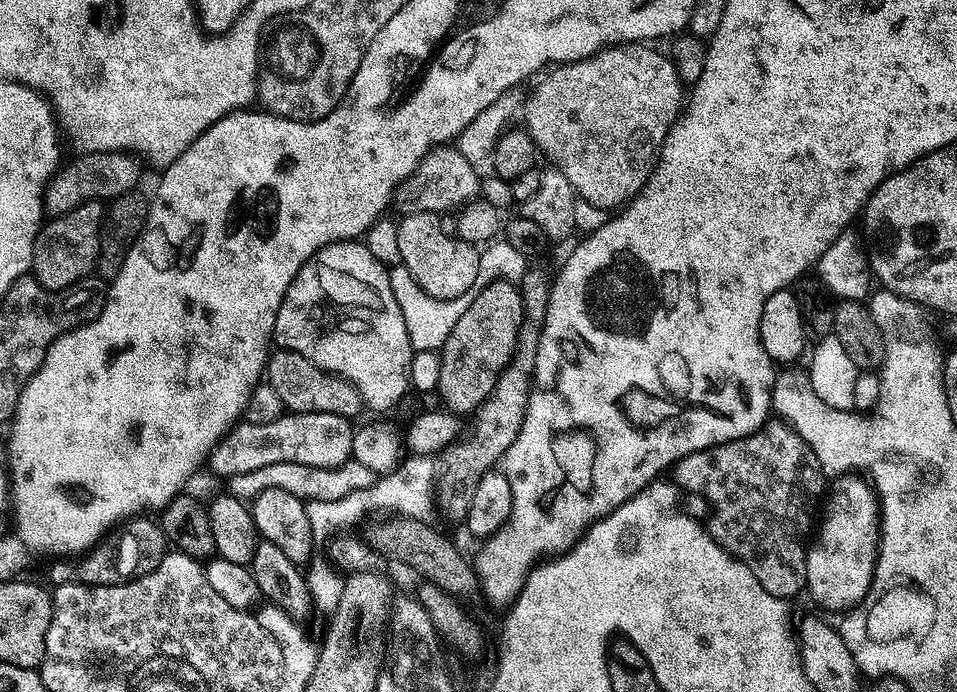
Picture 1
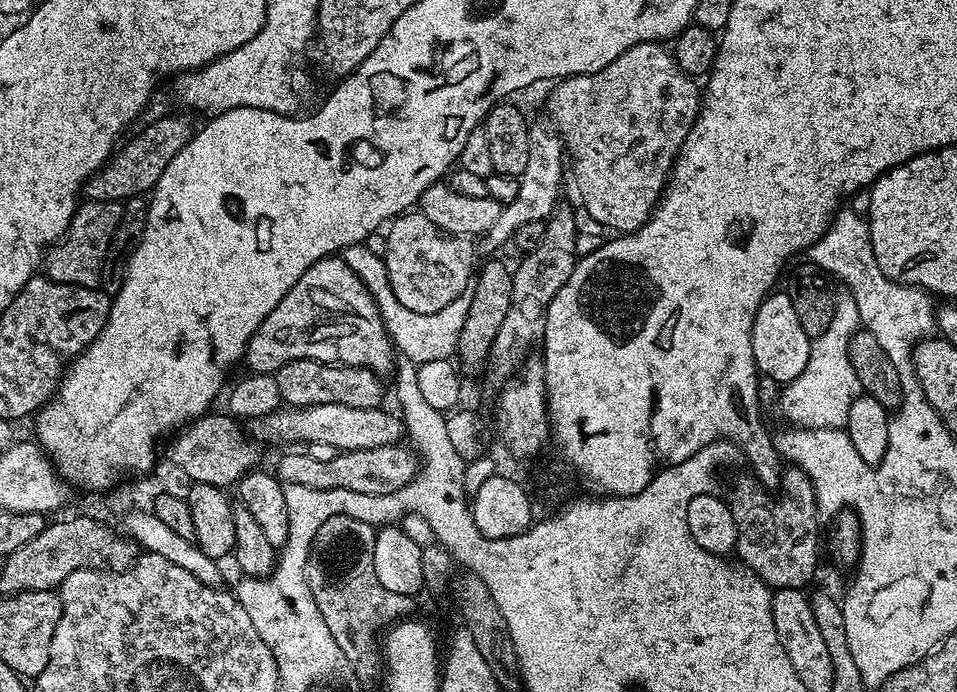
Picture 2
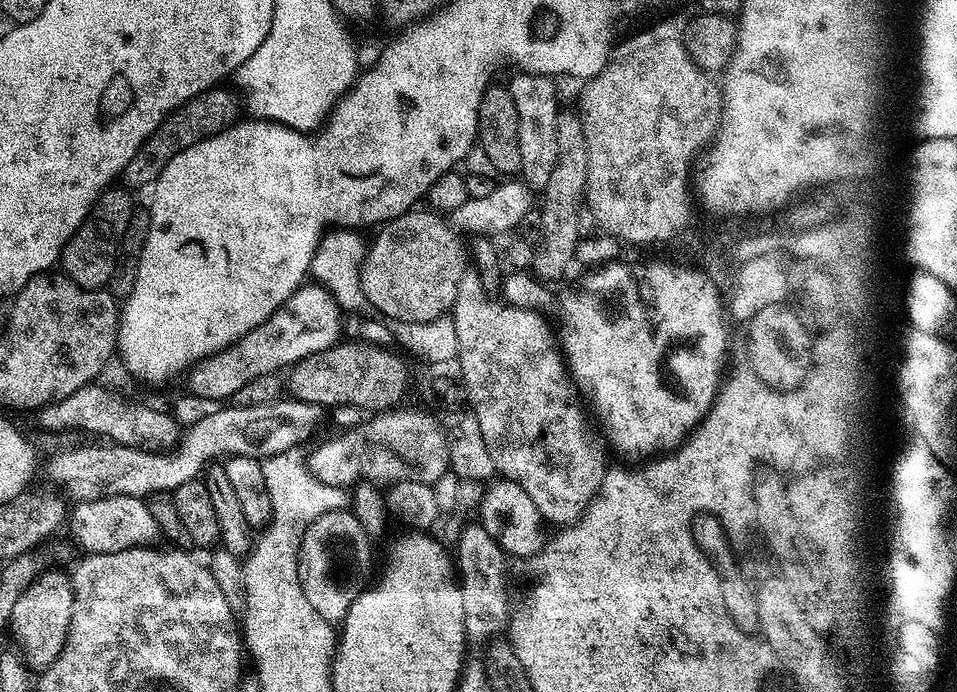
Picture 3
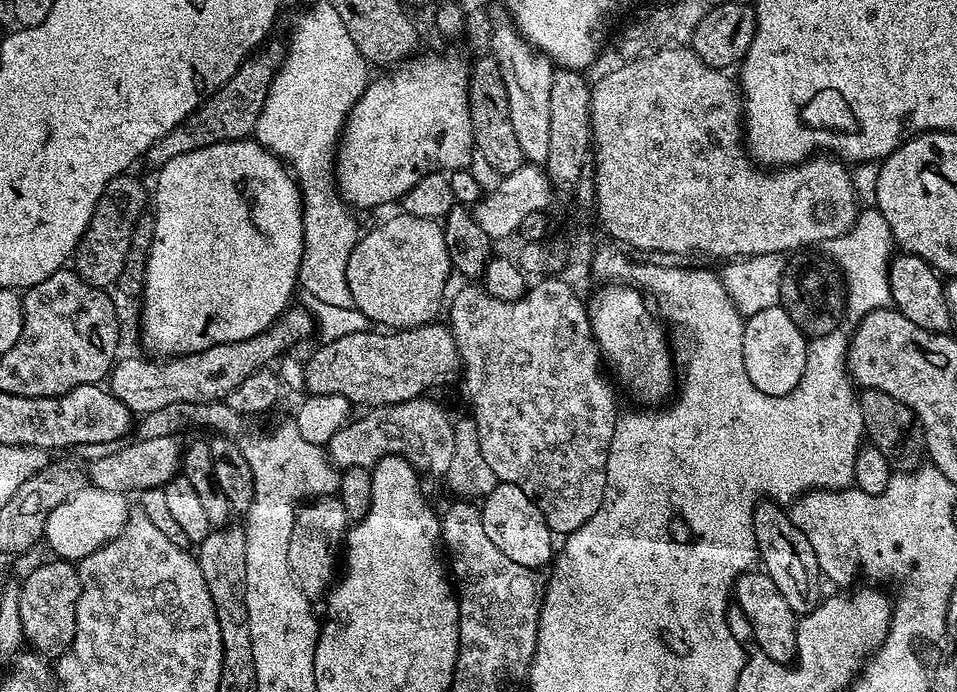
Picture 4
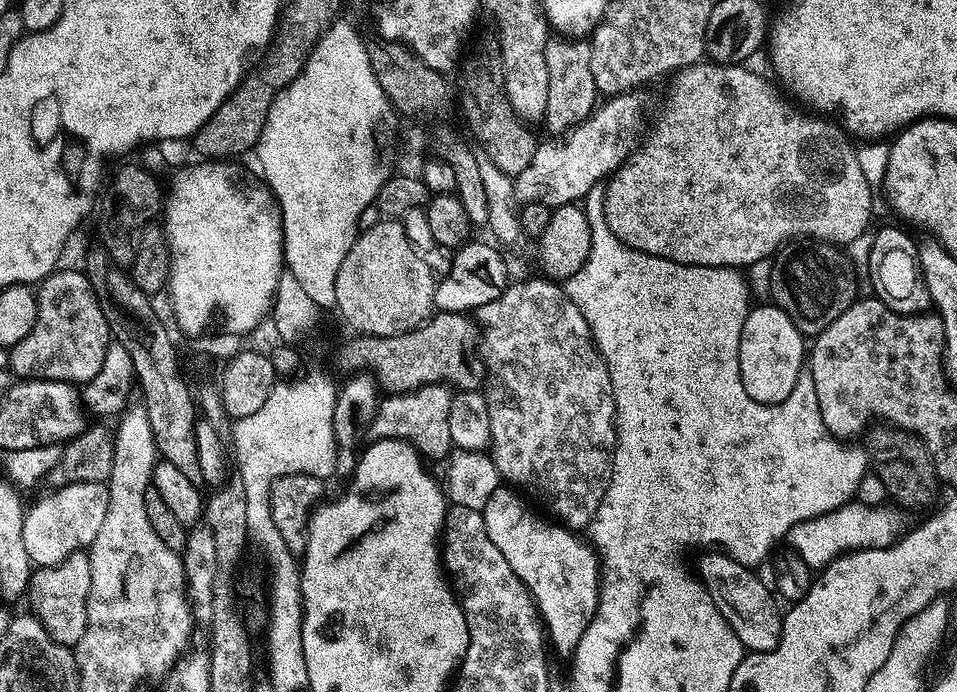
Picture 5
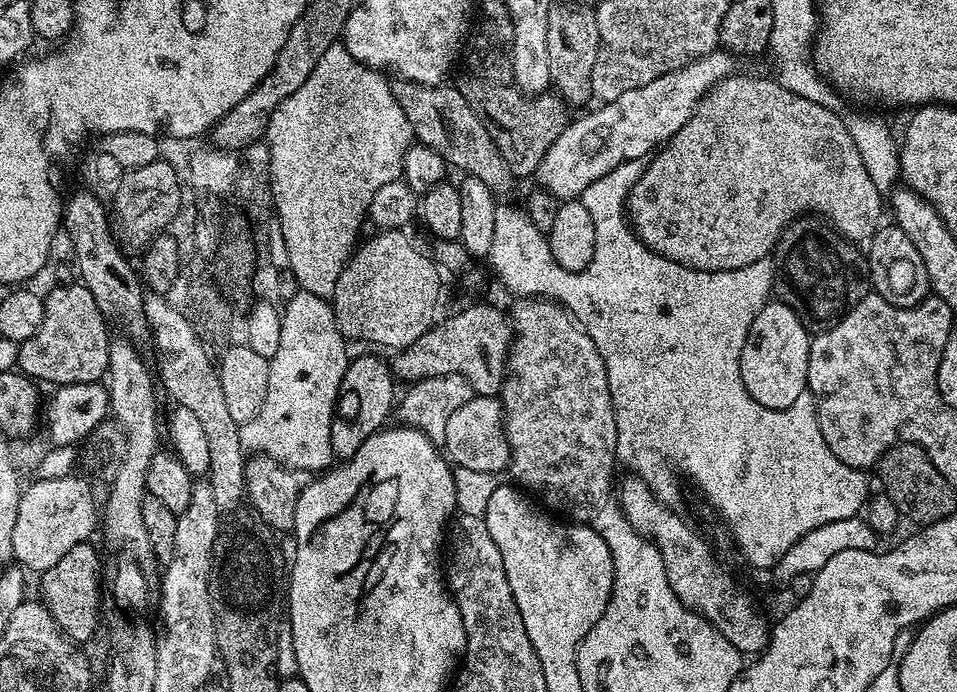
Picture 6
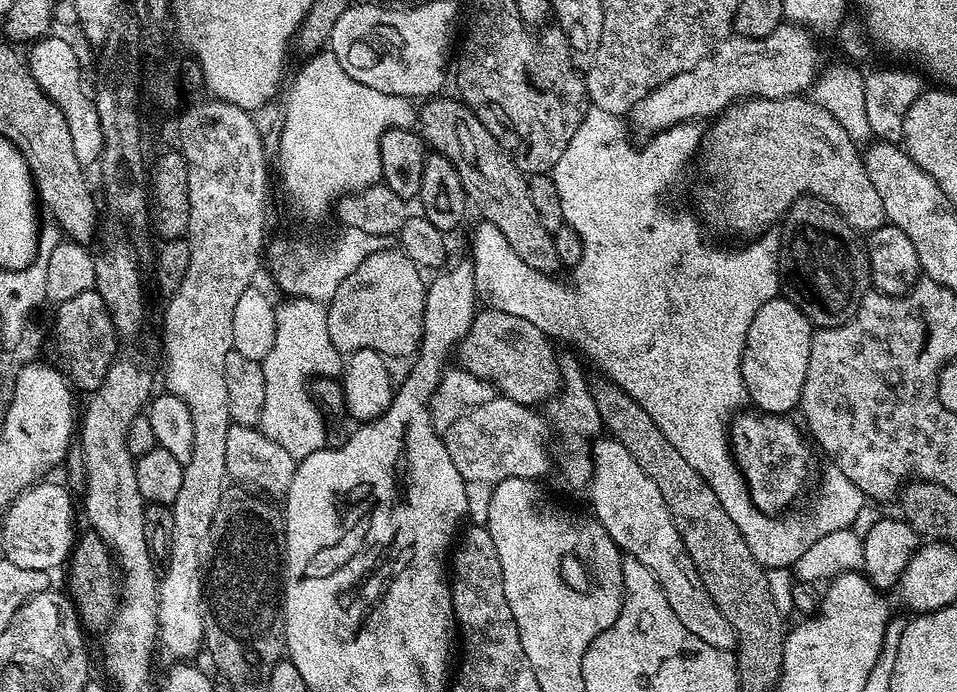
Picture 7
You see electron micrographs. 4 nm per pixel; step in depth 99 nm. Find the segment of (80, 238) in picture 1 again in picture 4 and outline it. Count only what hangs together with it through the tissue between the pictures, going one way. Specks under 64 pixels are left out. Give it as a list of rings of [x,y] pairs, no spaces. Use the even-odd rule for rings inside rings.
[[[132,174],[116,176],[102,190],[102,198],[94,206],[94,214],[82,234],[74,253],[74,271],[83,280],[95,288],[111,289],[118,282],[118,274],[122,274],[122,266],[126,266],[126,254],[130,254],[130,242],[136,229],[136,223],[140,216],[145,215],[148,204],[148,192],[144,189],[144,184],[140,180],[135,180]]]

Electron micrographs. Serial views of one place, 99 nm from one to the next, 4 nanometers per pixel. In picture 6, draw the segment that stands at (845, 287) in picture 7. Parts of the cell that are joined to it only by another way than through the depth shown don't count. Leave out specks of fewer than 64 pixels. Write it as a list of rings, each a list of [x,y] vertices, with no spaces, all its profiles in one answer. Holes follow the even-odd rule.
[[[805,214],[793,220],[774,249],[775,299],[794,309],[805,328],[831,328],[870,292],[868,262],[856,248],[823,219]]]

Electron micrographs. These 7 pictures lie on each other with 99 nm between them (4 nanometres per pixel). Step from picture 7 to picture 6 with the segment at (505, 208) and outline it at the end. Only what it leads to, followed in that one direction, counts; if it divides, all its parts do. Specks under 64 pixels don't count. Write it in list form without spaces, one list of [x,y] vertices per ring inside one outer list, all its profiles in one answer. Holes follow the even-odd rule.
[[[399,78],[393,79],[391,85],[394,98],[398,106],[402,106],[402,114],[406,114],[406,122],[410,122],[413,137],[419,143],[438,150],[446,163],[455,171],[457,168],[460,174],[486,182],[492,192],[503,194],[511,190],[514,183],[511,170],[506,166],[498,146],[494,146],[486,126],[478,114],[474,114],[470,102],[462,98],[459,88],[448,82],[422,85]]]

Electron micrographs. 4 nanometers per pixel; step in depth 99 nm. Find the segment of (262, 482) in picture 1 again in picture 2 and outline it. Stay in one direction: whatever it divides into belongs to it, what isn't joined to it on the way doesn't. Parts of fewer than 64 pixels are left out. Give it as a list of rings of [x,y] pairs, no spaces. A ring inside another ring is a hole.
[[[378,446],[366,450],[353,452],[340,452],[332,454],[329,460],[319,460],[311,456],[311,451],[288,452],[277,462],[274,472],[284,484],[297,484],[298,486],[314,486],[314,490],[354,490],[358,494],[381,496],[394,494],[409,484],[418,471],[418,460],[404,449],[404,446]]]

